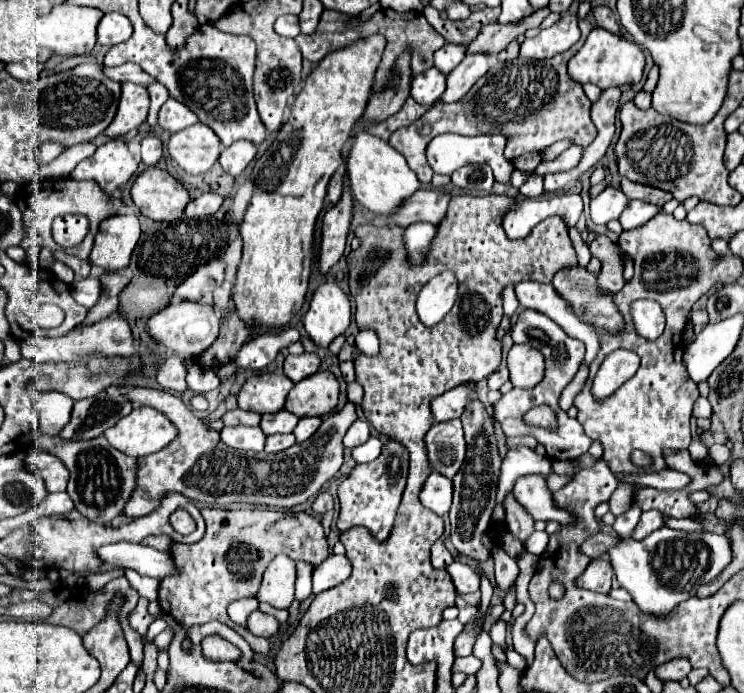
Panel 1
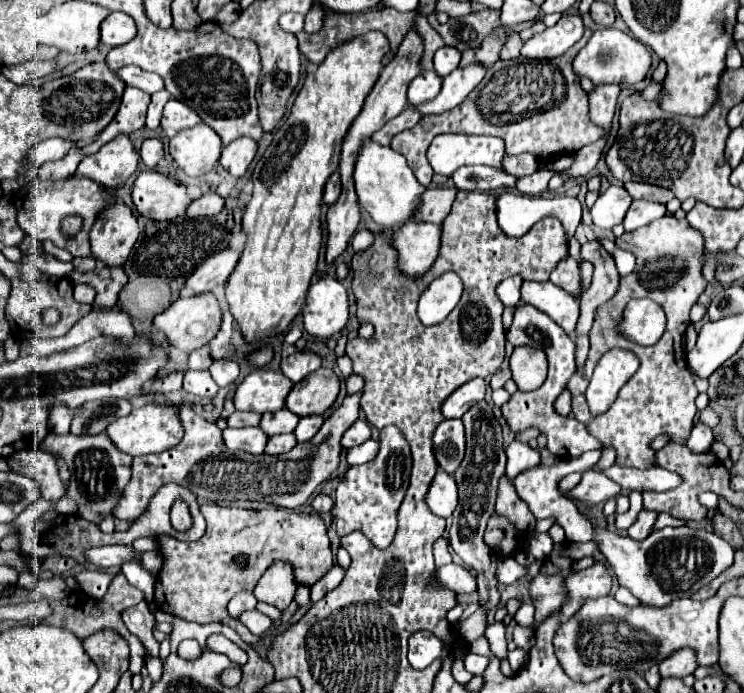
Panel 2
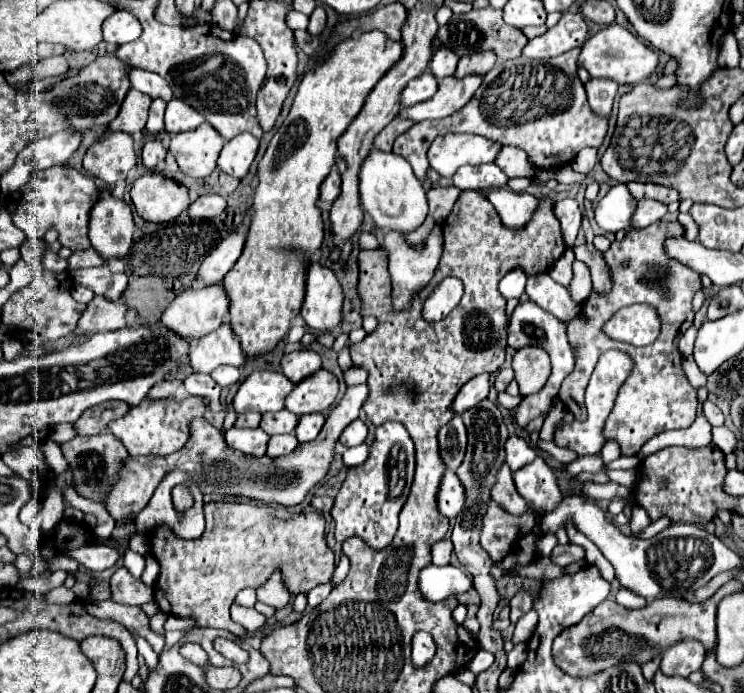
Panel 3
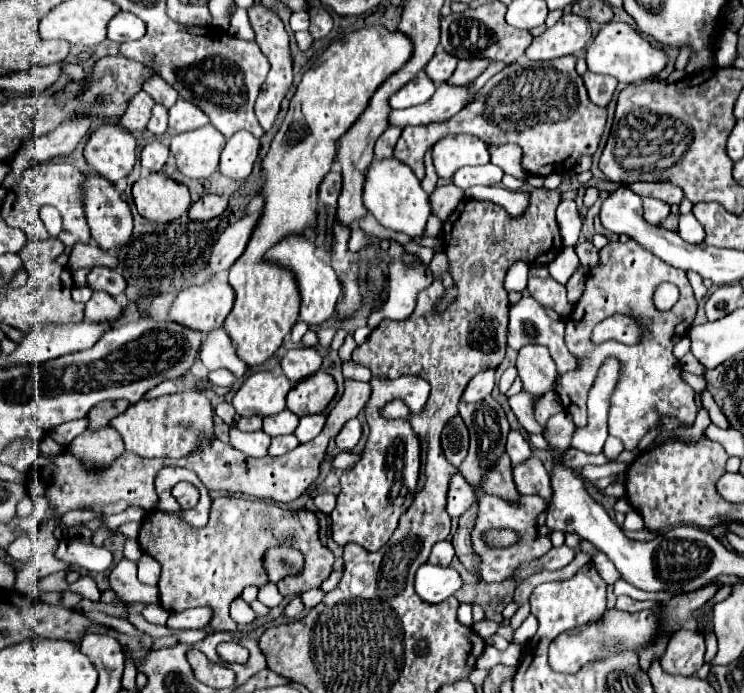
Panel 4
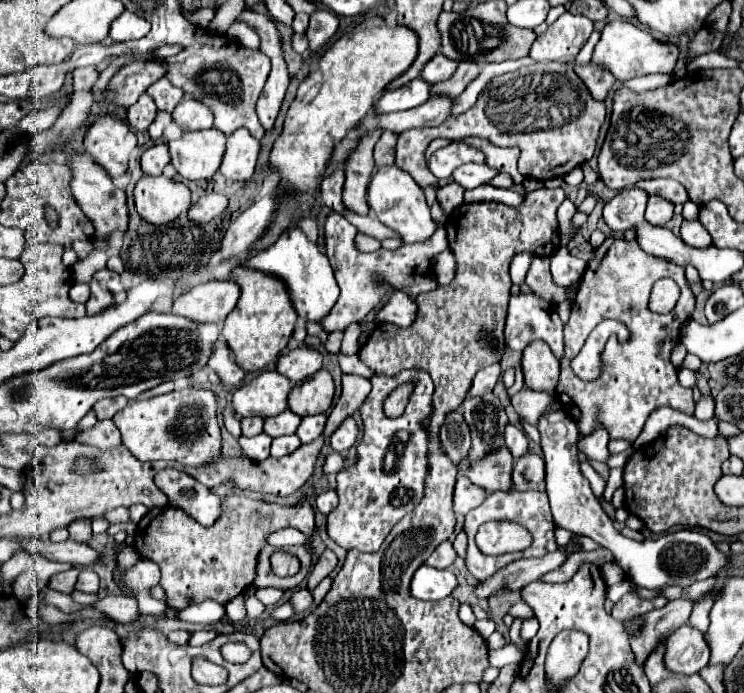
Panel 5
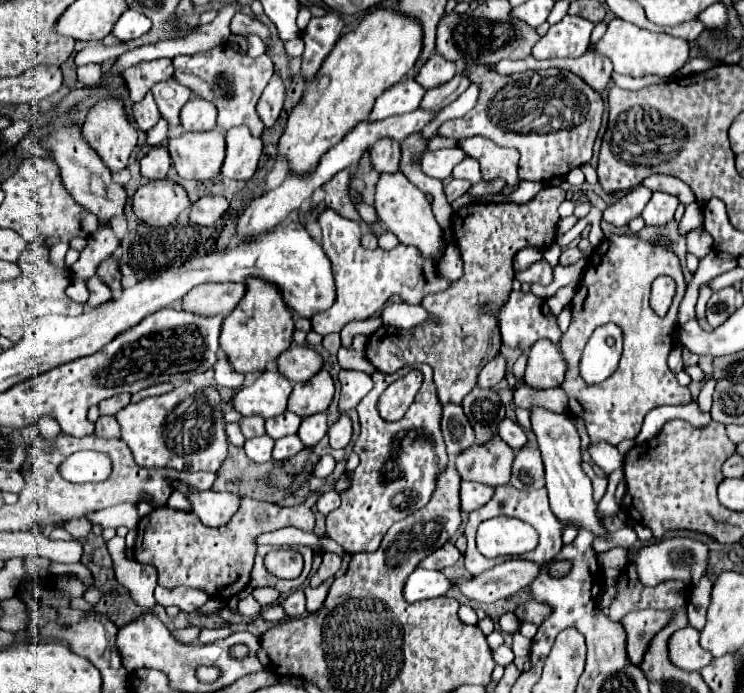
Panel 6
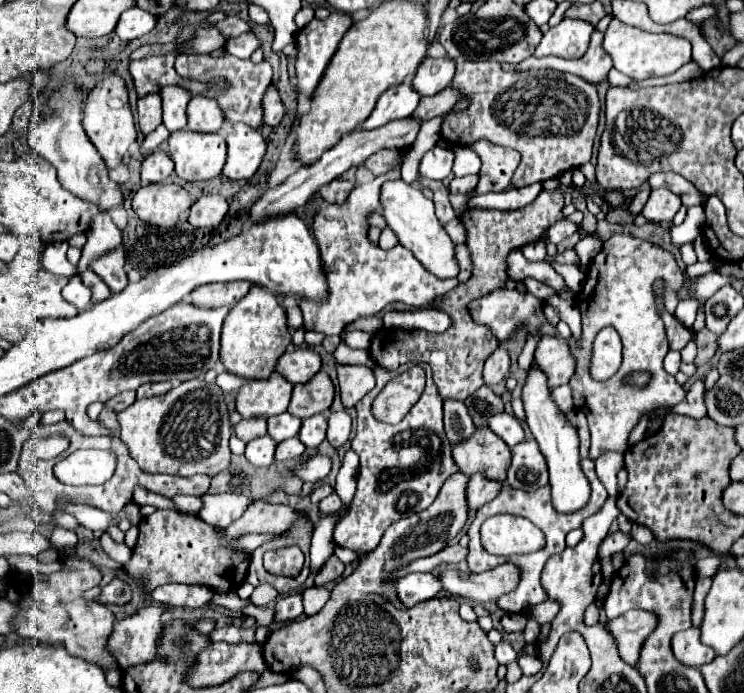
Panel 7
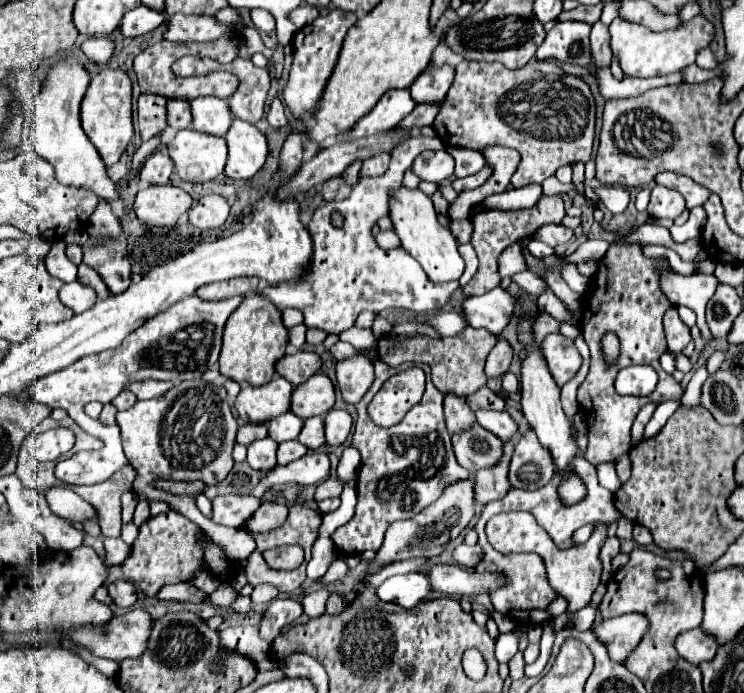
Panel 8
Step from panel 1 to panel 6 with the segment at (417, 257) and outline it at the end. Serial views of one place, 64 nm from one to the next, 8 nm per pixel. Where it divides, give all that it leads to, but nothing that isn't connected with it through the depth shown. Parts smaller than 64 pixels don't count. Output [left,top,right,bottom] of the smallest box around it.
[382,304,430,328]

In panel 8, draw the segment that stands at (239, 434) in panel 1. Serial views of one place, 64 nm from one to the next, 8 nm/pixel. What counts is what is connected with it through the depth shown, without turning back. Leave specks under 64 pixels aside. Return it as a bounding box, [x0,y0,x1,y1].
[248,438,278,470]

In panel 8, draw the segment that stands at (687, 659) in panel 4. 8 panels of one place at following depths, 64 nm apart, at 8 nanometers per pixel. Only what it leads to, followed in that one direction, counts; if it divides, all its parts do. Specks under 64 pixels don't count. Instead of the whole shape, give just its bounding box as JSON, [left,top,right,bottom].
[676,628,718,666]

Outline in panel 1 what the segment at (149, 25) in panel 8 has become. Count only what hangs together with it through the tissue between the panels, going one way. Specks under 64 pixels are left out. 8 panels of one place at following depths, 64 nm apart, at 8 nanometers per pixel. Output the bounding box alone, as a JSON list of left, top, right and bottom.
[98,12,132,46]

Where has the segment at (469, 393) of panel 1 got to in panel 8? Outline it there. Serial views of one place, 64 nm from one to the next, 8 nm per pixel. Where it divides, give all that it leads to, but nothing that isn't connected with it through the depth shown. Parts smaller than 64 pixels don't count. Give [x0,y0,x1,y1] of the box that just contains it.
[486,338,512,378]

